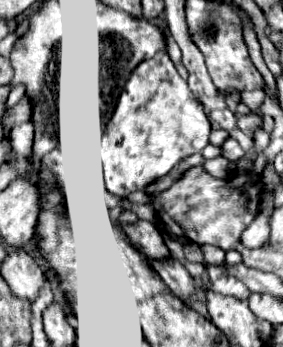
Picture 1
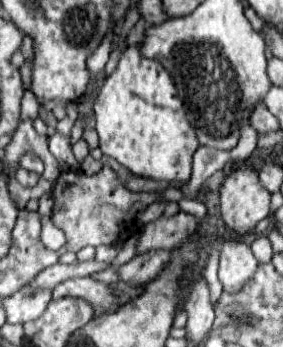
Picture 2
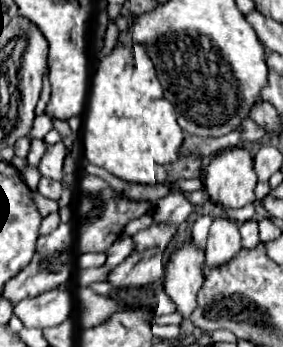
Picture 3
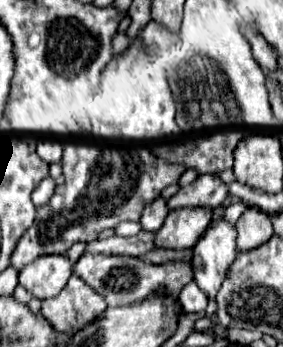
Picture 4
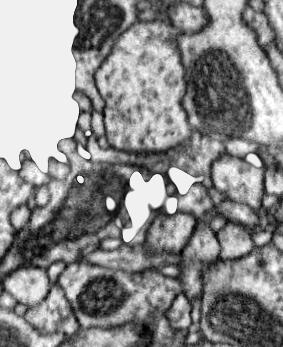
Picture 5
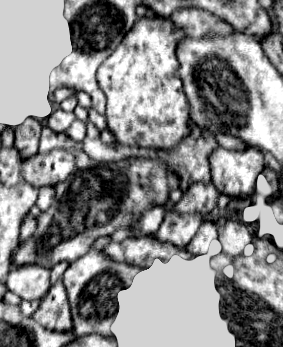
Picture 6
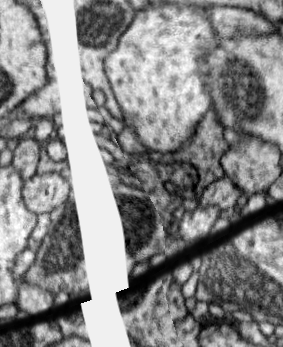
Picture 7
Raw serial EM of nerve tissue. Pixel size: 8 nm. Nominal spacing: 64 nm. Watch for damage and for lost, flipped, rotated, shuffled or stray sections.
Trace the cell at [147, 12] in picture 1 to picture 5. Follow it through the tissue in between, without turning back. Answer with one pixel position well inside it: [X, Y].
[190, 18]

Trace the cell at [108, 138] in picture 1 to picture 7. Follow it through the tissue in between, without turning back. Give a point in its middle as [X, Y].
[156, 76]

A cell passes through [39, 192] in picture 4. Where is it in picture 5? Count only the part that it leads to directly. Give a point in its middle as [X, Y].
[21, 217]

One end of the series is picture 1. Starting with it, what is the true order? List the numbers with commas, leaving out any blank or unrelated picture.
1, 2, 3, 4, 5, 6, 7

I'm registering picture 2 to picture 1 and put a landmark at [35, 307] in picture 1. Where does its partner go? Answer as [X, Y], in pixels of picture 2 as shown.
[222, 311]

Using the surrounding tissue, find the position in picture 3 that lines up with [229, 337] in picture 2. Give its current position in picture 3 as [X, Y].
[218, 325]

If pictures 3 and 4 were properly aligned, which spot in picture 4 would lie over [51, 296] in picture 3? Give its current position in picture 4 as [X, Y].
[49, 269]

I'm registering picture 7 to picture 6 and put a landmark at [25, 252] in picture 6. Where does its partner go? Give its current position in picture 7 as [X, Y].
[28, 278]

